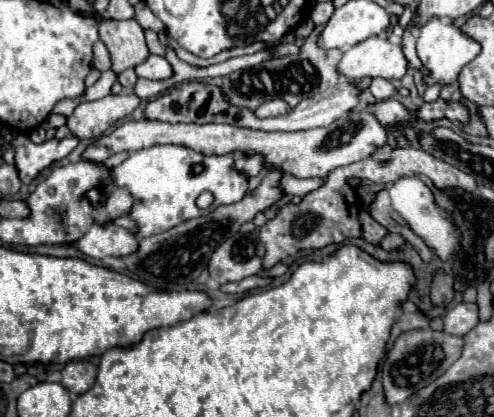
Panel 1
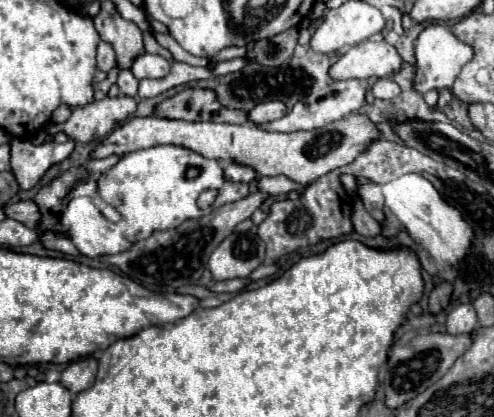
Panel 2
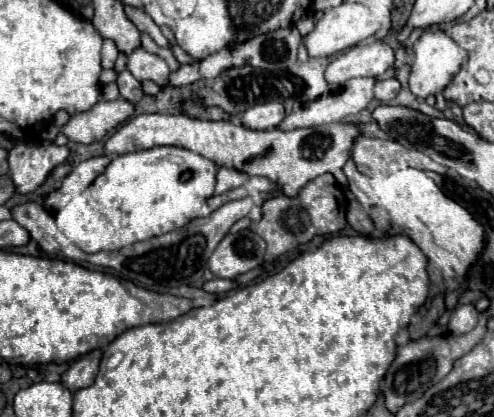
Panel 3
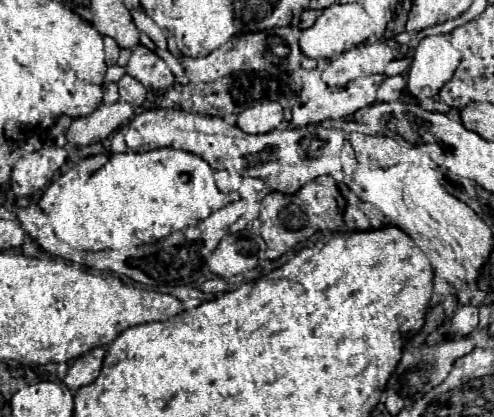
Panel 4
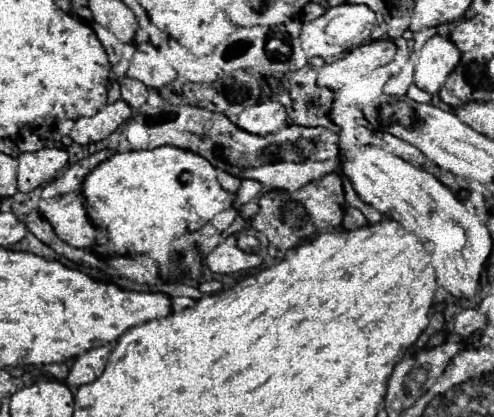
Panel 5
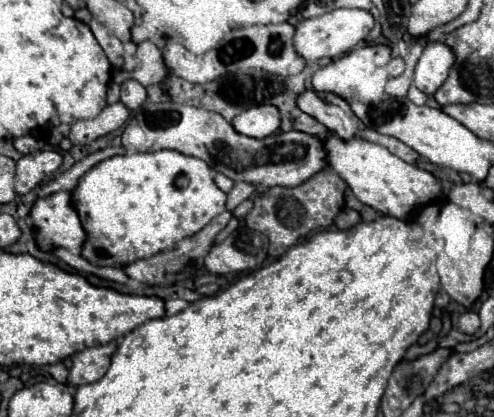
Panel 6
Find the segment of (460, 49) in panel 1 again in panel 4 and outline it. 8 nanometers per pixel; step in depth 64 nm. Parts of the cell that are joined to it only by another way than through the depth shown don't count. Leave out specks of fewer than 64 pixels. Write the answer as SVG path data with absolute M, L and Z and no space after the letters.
M426 36L412 54L408 90L412 96L436 96L452 78L462 56L446 36Z

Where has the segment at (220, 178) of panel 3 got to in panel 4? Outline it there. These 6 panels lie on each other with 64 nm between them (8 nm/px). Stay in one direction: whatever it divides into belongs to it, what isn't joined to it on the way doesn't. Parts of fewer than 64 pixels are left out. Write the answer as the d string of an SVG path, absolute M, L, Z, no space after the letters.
M216 170L216 186L224 192L238 192L242 186L242 178L236 172Z

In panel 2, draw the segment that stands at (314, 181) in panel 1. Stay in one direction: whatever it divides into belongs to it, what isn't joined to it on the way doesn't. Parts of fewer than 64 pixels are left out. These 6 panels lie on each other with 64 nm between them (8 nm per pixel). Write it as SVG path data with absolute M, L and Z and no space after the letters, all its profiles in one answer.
M258 176L258 178L254 178L254 184L260 192L266 192L270 196L280 196L280 194L288 194L290 190L298 190L298 184L294 184L292 180L288 180L284 176L276 176L276 178Z

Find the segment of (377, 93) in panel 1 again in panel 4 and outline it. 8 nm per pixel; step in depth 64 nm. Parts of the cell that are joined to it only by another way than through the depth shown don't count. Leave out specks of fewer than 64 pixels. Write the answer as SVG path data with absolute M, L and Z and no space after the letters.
M398 74L392 78L384 78L378 88L378 98L384 102L398 100L406 92L406 74Z

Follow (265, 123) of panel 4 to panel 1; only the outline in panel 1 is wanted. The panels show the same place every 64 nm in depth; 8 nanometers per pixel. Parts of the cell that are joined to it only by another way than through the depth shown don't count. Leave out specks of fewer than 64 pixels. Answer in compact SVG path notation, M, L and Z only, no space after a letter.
M268 100L264 102L262 106L256 108L256 116L258 118L270 118L270 116L280 116L280 114L286 114L290 108L288 104L284 104L284 100Z

